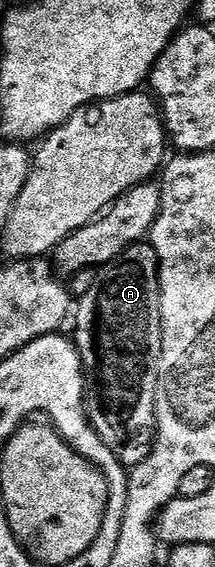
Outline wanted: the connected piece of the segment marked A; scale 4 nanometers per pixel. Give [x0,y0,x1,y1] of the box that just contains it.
[72,243,162,469]

